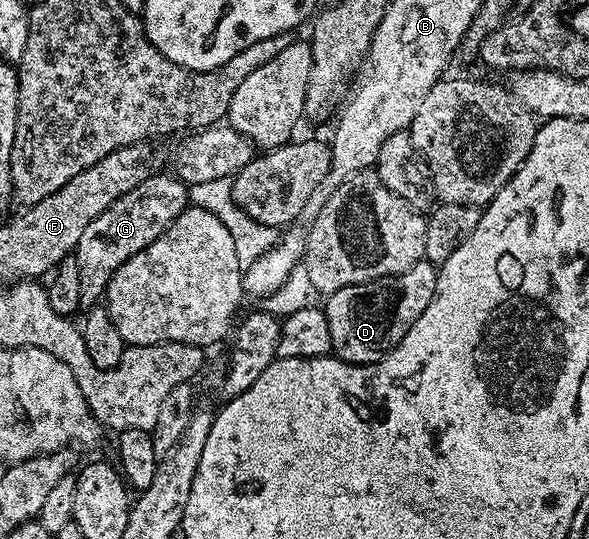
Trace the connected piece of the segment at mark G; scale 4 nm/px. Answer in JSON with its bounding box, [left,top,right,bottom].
[74,173,189,309]

